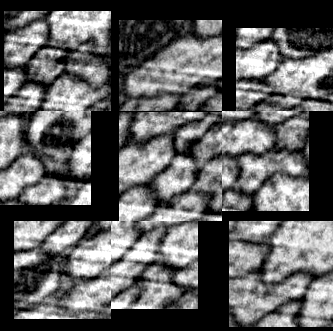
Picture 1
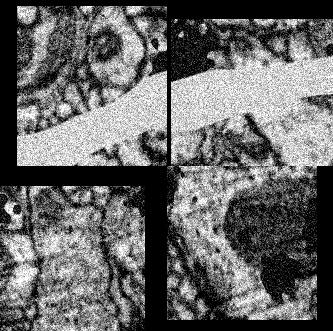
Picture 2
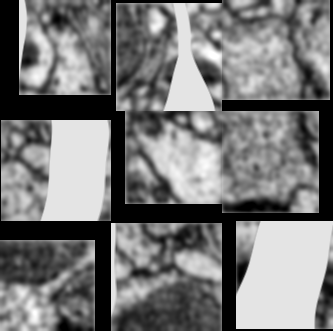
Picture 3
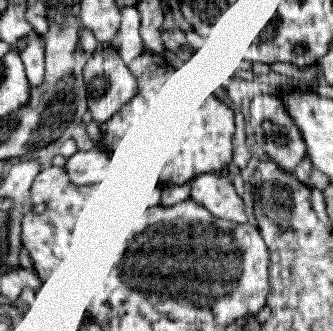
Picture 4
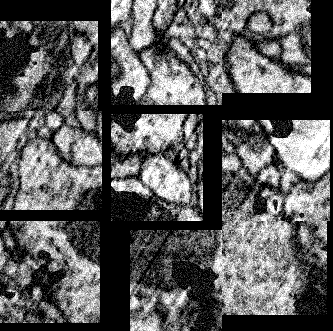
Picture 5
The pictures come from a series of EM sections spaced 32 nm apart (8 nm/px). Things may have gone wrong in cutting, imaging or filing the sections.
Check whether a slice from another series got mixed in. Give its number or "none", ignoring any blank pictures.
1

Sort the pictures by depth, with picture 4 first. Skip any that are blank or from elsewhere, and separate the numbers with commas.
4, 5, 2, 3

